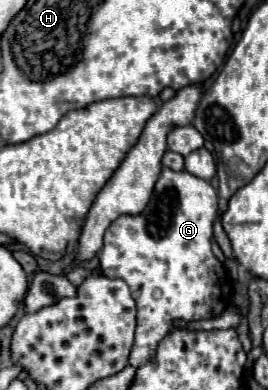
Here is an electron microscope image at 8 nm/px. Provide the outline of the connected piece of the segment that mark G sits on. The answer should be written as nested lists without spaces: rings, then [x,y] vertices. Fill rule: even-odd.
[[[162,168],[160,178],[156,180],[152,198],[142,214],[130,216],[122,214],[116,218],[104,234],[104,246],[100,250],[100,268],[104,276],[122,278],[132,292],[132,298],[138,306],[138,328],[136,340],[130,352],[130,364],[134,368],[144,366],[144,362],[152,360],[156,354],[156,346],[160,338],[166,338],[174,328],[176,320],[192,322],[204,320],[222,314],[230,304],[230,278],[222,266],[222,262],[212,254],[212,224],[218,216],[218,194],[210,186],[210,182],[192,176],[190,172],[174,172],[170,168]]]

